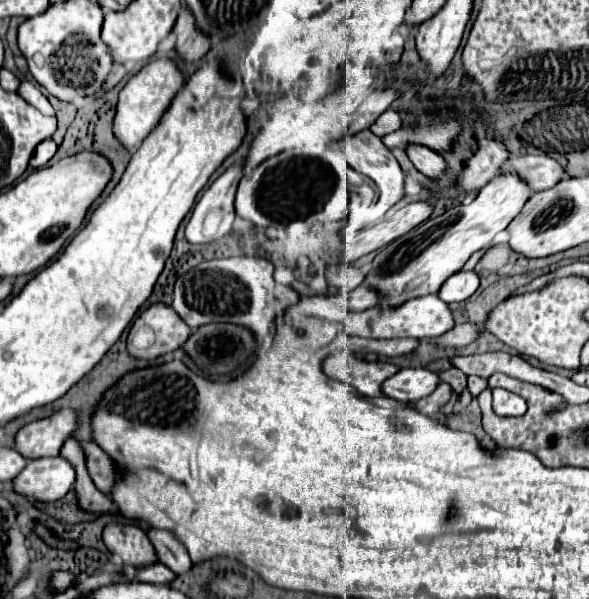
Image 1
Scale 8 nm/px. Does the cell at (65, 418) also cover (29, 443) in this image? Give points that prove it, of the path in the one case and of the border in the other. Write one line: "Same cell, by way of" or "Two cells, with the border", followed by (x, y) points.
Same cell, by way of (49, 432)

